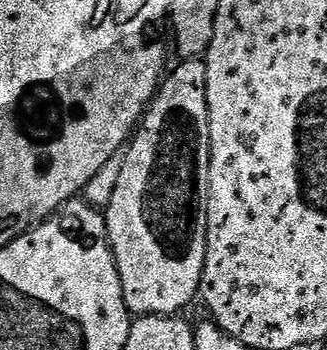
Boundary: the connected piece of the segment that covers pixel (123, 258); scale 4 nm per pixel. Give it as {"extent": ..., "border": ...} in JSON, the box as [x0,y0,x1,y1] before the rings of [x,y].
{"extent":[104,59,210,317],"border":[[[182,59],[174,70],[165,74],[159,84],[153,101],[150,102],[128,148],[125,150],[124,167],[117,180],[112,199],[104,209],[106,234],[110,240],[110,249],[114,253],[114,262],[120,275],[124,303],[131,314],[138,317],[172,317],[181,314],[182,308],[190,300],[199,296],[202,288],[202,272],[206,258],[206,232],[208,231],[208,171],[210,170],[210,132],[208,131],[208,103],[206,102],[206,62],[202,59]]]}

